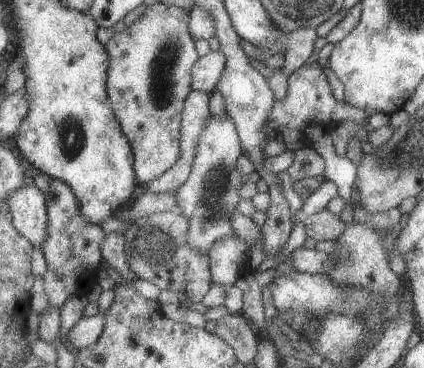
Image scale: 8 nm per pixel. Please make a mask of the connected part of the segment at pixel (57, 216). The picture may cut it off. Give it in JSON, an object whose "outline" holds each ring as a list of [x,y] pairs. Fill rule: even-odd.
{"outline":[[[51,178],[47,188],[48,230],[43,249],[48,261],[44,274],[44,290],[52,307],[60,307],[72,294],[88,296],[98,284],[99,264],[103,260],[101,244],[107,232],[100,225],[91,225],[82,218],[77,194],[62,179]]]}

